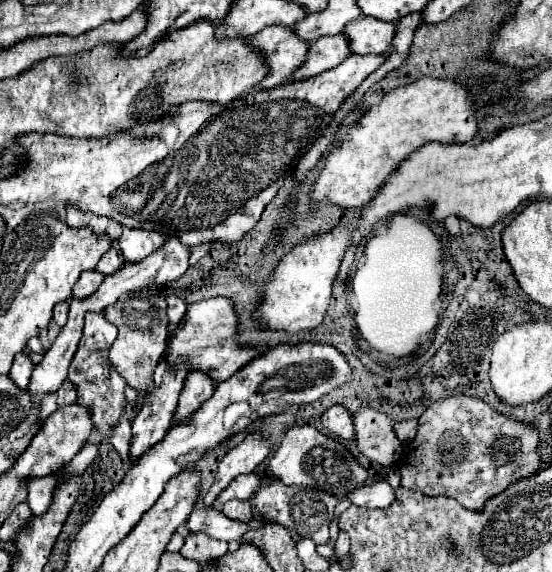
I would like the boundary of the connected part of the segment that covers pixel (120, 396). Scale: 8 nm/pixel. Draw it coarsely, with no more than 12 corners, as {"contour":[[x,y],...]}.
{"contour":[[86,313],[68,371],[104,443],[126,409],[126,381],[110,367],[116,327]]}

